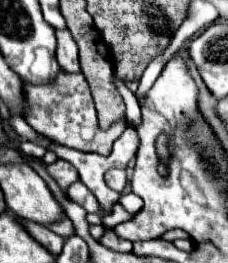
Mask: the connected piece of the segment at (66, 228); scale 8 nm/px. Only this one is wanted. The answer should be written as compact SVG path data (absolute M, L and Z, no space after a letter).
M64 219L62 223L50 225L50 229L52 229L54 233L58 233L60 237L64 237L64 239L68 239L68 237L74 235L74 227L72 227L72 221L70 221L70 219Z

